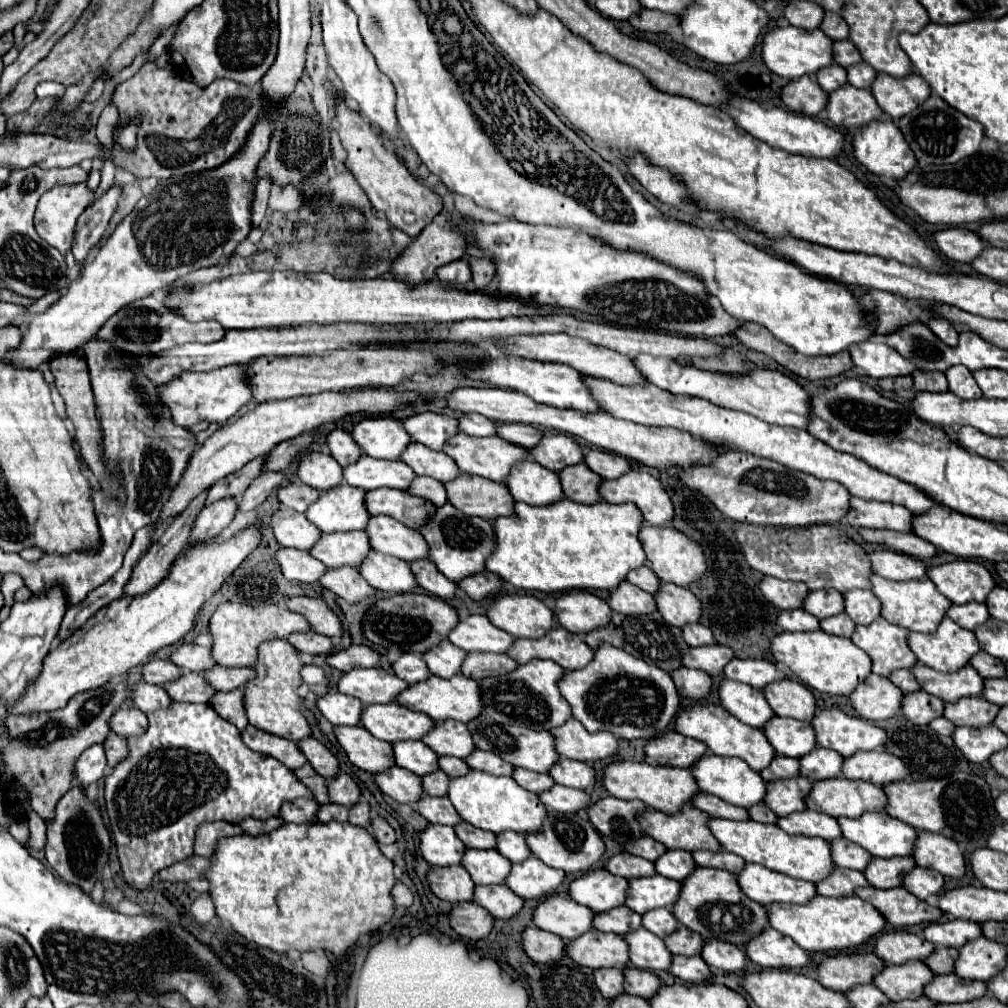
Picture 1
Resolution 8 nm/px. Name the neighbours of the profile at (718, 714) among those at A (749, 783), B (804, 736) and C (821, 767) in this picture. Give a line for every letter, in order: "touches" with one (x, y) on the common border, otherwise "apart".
A: touches (736, 757)
B: touches (769, 742)
C: apart

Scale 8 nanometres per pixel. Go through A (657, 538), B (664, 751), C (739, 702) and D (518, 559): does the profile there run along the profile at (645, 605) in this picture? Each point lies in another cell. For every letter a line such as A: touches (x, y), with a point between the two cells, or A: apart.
A: apart
B: apart
C: apart
D: touches (618, 585)

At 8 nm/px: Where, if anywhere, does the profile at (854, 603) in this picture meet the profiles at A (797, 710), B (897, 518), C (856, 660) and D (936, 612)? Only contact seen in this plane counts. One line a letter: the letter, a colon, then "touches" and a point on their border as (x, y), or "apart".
A: apart
B: apart
C: apart
D: touches (878, 600)

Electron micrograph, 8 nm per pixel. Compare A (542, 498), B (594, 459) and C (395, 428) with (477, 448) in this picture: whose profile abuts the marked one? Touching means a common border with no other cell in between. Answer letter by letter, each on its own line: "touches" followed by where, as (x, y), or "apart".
A: touches (513, 466)
B: apart
C: apart

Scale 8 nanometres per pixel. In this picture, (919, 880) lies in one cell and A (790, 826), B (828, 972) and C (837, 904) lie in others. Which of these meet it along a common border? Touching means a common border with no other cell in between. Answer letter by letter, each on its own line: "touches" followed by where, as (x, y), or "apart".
A: apart
B: apart
C: apart

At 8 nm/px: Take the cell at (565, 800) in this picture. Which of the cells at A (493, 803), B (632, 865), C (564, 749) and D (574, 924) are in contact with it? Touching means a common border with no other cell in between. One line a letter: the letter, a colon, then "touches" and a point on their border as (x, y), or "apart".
A: touches (542, 803)
B: apart
C: apart
D: apart

